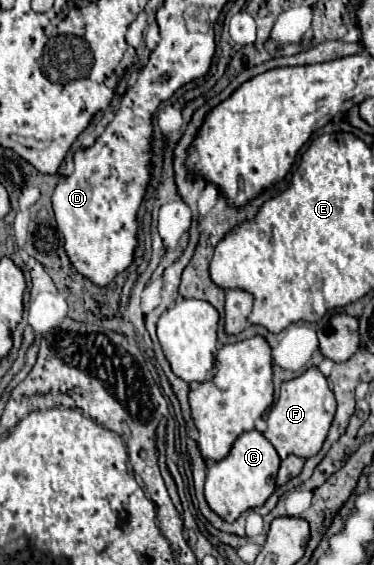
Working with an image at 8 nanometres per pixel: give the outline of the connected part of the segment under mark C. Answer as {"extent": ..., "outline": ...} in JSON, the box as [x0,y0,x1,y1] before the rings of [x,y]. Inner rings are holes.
{"extent":[204,430,280,522],"outline":[[[258,430],[240,434],[230,454],[208,468],[204,494],[210,510],[216,512],[224,522],[234,522],[242,512],[264,506],[264,502],[270,498],[270,494],[276,488],[274,480],[276,480],[278,468],[280,468],[280,458],[274,446]]]}

